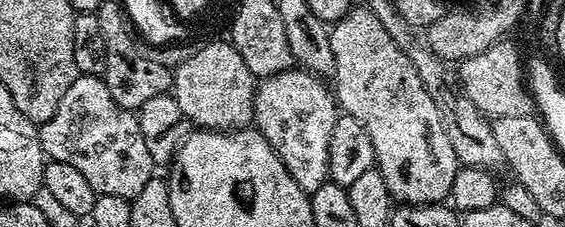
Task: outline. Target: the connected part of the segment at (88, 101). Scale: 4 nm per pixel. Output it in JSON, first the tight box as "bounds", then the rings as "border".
{"bounds":[38,74,156,200],"border":[[[78,74],[74,78],[72,85],[68,85],[68,93],[60,97],[56,113],[52,113],[49,121],[38,127],[38,140],[47,160],[73,165],[87,179],[88,185],[92,185],[95,195],[111,195],[132,200],[156,175],[156,164],[152,161],[152,153],[148,153],[144,133],[140,133],[137,114],[116,105],[112,93],[108,93],[105,78],[101,75]]]}

